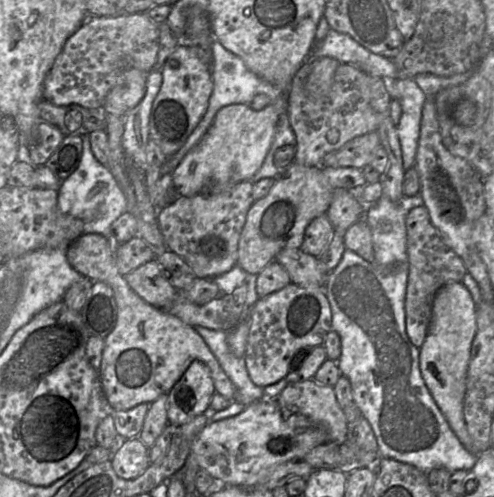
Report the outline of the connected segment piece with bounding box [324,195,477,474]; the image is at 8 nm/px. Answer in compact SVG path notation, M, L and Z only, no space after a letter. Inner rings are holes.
M386 195L375 202L372 206L367 206L365 220L371 227L372 242L374 251L374 260L368 261L350 249L345 249L340 263L337 267L328 274L328 278L324 285L325 294L328 298L332 313L331 330L337 332L341 339L341 355L337 360L337 365L341 375L346 376L352 388L352 402L354 402L361 411L362 416L369 422L374 435L377 440L378 453L381 458L396 460L414 466L424 473L436 468L444 468L450 473L458 470L470 471L476 461L477 455L466 449L459 441L455 433L450 428L447 420L442 414L441 410L435 403L431 393L429 392L420 372L419 357L420 349L412 344L406 332L406 313L405 313L405 300L409 276L409 257L407 253L407 232L406 232L406 217L411 207L423 204L420 196L405 197L401 202L393 202ZM398 262L400 269L391 271L385 267L391 263Z

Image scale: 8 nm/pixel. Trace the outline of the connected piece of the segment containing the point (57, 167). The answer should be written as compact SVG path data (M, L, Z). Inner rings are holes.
M66 135L44 166L63 181L77 169L81 160L82 149L81 135Z

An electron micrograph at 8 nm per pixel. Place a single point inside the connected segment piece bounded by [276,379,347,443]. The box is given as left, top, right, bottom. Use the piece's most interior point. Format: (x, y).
(317, 402)

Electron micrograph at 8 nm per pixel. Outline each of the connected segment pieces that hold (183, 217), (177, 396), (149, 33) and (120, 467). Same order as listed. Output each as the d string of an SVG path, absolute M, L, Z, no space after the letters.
M243 181L222 193L180 196L174 203L157 208L158 224L167 249L182 257L197 278L212 279L237 265L239 239L254 203L253 186L253 182Z
M194 360L168 393L168 421L172 427L188 423L196 416L209 412L210 402L216 393L209 367L202 361Z
M138 12L134 14L119 13L115 16L89 16L79 29L72 34L65 42L62 51L56 57L51 69L47 73L43 82L43 98L56 106L67 106L71 104L80 105L84 108L95 109L102 107L109 91L118 83L120 75L128 69L136 68L149 73L156 62L159 51L159 25L154 23L146 12Z
M139 437L127 439L114 449L110 461L116 474L123 479L137 478L151 464L149 448Z

